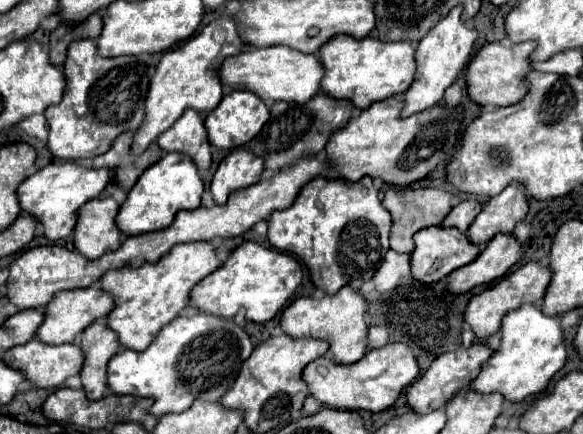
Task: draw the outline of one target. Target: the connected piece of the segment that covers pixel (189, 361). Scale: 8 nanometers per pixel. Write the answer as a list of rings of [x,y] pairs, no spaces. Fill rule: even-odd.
[[[194,314],[194,316],[180,316],[174,318],[162,332],[154,338],[154,344],[144,352],[134,350],[120,350],[118,356],[110,358],[108,364],[108,390],[112,394],[132,394],[142,398],[152,398],[154,404],[150,408],[152,416],[164,416],[170,412],[184,412],[190,408],[194,400],[210,400],[216,402],[224,396],[224,392],[234,384],[242,362],[252,354],[254,346],[248,334],[236,326],[232,320],[210,316],[210,314]]]

